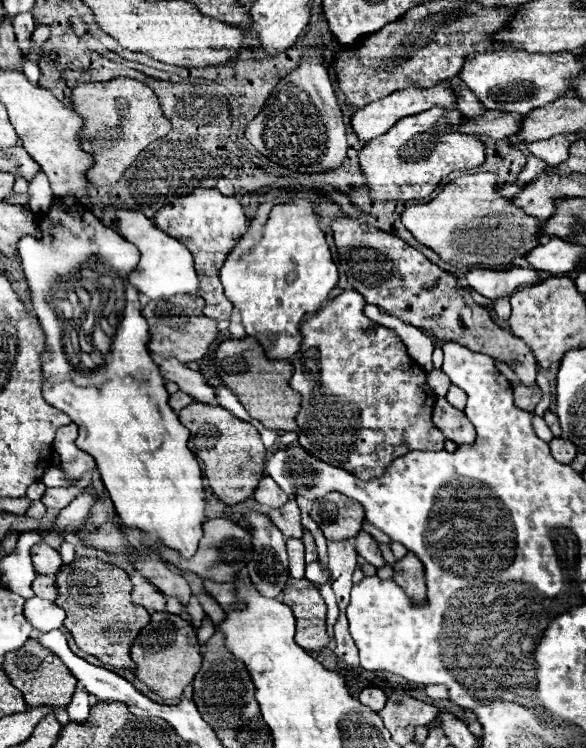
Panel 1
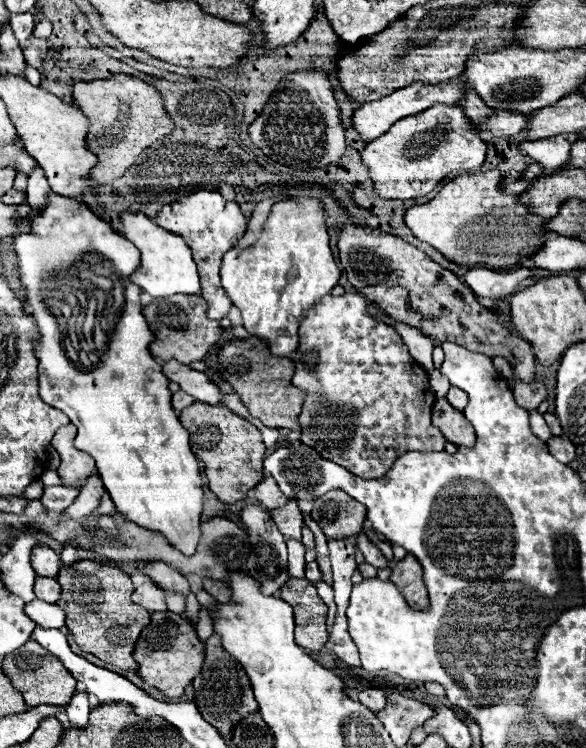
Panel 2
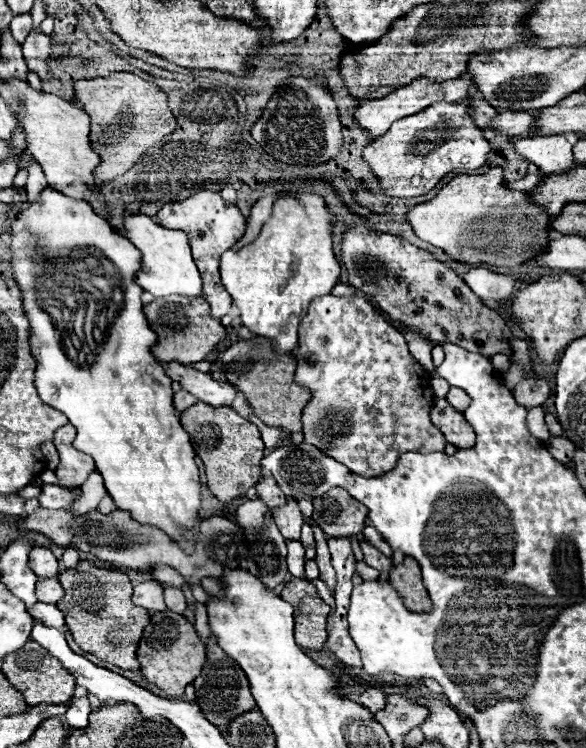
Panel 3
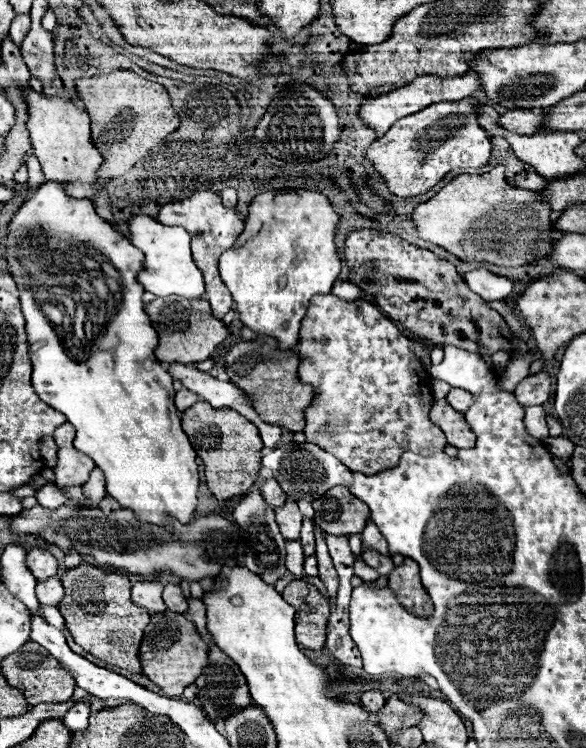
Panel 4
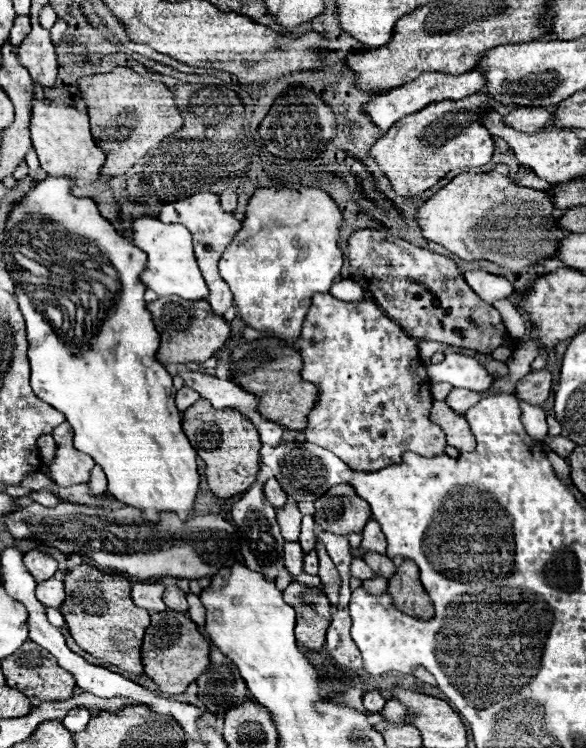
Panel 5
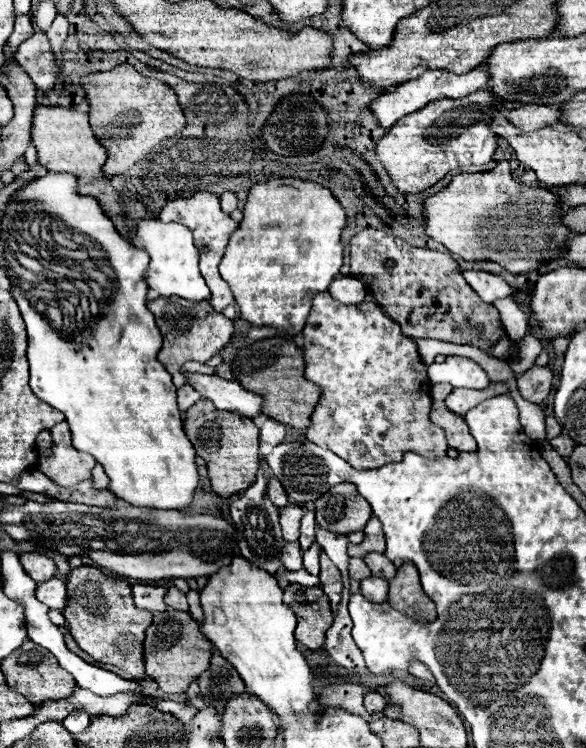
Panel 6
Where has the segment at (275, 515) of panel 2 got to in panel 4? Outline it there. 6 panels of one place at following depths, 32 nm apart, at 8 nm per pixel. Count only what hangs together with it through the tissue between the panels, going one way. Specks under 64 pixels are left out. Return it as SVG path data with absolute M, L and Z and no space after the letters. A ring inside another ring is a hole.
M286 502L282 508L276 508L274 512L276 512L276 522L280 526L282 536L286 540L298 540L302 514L300 514L296 502Z

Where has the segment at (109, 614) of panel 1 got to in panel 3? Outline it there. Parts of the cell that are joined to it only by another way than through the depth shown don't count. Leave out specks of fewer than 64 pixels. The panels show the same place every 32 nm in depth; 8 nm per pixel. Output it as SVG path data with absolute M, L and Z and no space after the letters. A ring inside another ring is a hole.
M82 560L76 568L62 570L58 578L64 588L64 598L58 602L58 608L62 610L76 644L122 670L140 670L136 648L150 622L150 614L146 608L132 604L132 584L128 576L116 568L98 568L96 564Z

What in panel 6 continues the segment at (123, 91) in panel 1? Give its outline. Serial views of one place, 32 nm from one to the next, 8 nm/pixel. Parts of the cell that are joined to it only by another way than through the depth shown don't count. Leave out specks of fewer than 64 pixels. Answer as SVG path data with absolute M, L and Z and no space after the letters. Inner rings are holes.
M118 64L108 72L94 72L80 80L90 100L90 124L108 152L106 176L116 176L140 162L158 142L186 128L186 116L178 106L176 92L158 78L142 76L130 64Z

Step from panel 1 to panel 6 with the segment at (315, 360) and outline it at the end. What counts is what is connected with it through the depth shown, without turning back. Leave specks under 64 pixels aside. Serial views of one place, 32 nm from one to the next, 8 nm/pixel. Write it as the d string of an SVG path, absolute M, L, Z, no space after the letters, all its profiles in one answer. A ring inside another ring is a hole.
M318 292L310 316L302 330L302 348L306 350L304 376L322 388L322 398L312 414L306 438L322 448L332 450L356 470L372 470L388 462L398 462L402 452L414 452L428 460L446 456L448 444L442 428L430 424L430 386L426 366L422 364L416 344L402 334L378 304L340 304L328 292Z

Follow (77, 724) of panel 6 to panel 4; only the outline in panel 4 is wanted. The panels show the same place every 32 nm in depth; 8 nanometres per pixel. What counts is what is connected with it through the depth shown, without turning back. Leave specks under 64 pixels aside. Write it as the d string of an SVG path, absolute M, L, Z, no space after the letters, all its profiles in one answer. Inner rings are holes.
M74 704L74 708L66 712L66 718L62 722L70 732L80 732L86 730L88 716L90 716L90 708L86 708L86 704Z

